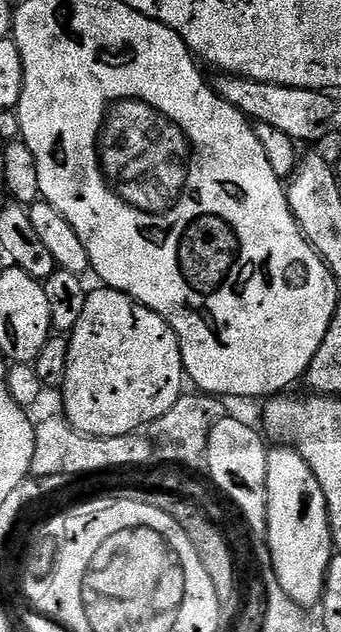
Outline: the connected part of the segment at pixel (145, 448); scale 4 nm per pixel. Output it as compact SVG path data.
M63 416L44 418L35 423L36 443L34 460L30 471L32 478L58 476L59 474L96 474L99 470L116 470L119 466L144 466L152 458L152 442L143 438L143 433L126 436L95 438L89 434L80 434Z

